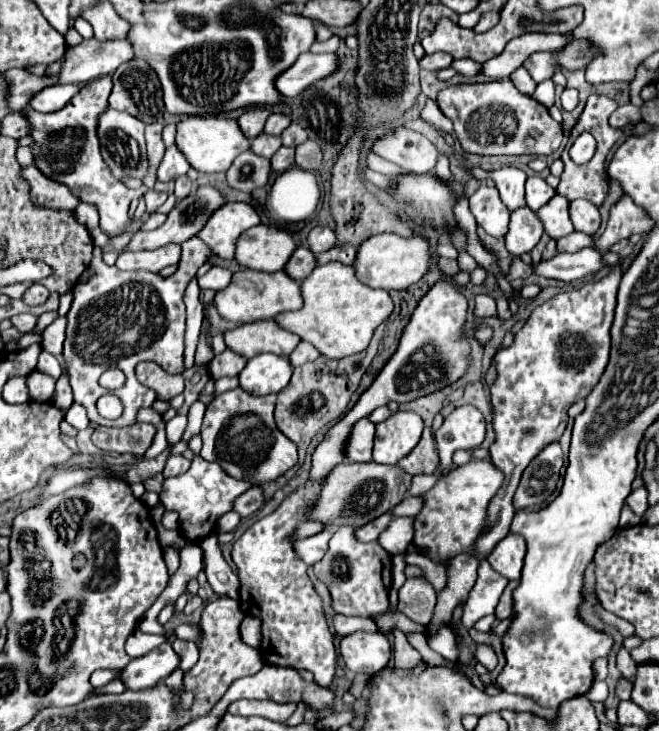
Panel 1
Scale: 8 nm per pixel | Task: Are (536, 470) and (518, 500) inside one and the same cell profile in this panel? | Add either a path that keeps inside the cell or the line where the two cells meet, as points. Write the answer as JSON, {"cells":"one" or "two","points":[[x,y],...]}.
{"cells":"one","points":[[525,480]]}

